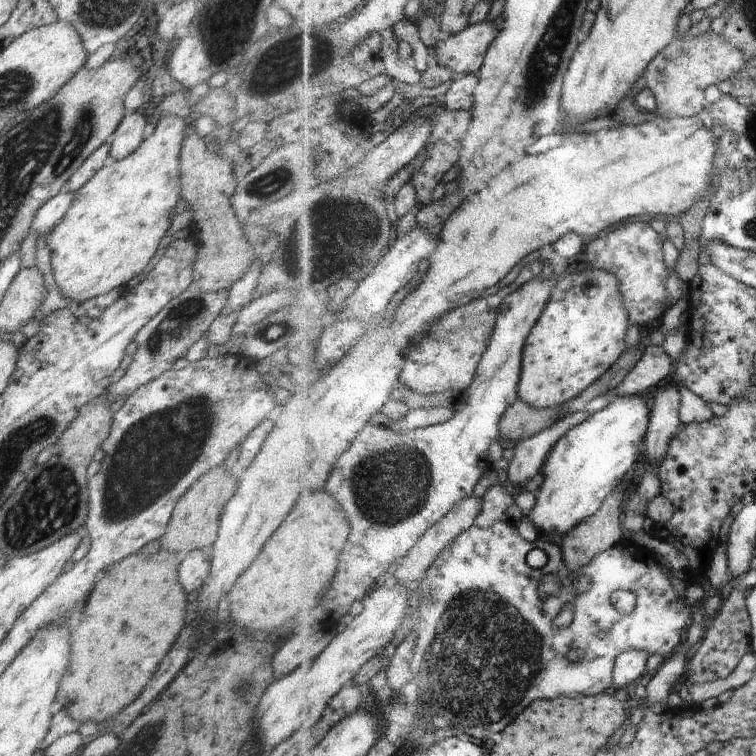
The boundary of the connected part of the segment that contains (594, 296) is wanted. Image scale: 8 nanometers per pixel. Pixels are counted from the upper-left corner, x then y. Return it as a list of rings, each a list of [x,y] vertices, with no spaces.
[[[587,267],[583,272],[559,276],[550,304],[526,342],[520,398],[536,408],[556,408],[565,405],[572,398],[578,398],[625,354],[628,348],[628,328],[630,311],[626,308],[621,280],[613,272]]]

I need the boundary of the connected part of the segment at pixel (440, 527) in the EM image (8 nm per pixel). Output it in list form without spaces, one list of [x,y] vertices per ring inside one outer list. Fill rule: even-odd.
[[[471,496],[462,503],[458,503],[456,507],[446,515],[440,524],[435,524],[434,528],[423,536],[414,548],[410,550],[410,556],[404,560],[404,564],[400,567],[395,567],[394,575],[401,584],[417,585],[424,577],[433,570],[437,565],[438,560],[445,554],[446,548],[450,546],[457,538],[460,538],[464,532],[469,531],[470,528],[476,524],[476,518],[482,514],[482,499]]]

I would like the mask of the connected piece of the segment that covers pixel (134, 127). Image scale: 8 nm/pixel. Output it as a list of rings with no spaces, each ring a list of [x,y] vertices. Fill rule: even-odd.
[[[134,111],[125,115],[110,137],[110,159],[120,161],[134,153],[144,141],[146,125],[145,116],[140,112]]]

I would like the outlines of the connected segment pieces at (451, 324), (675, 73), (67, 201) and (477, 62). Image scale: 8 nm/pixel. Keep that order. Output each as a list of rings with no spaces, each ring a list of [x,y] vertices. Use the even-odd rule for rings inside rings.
[[[531,262],[521,270],[511,285],[496,289],[466,306],[459,306],[442,320],[434,323],[419,347],[410,353],[409,363],[406,364],[405,374],[401,378],[402,381],[406,380],[405,385],[423,394],[428,401],[439,392],[452,390],[458,396],[468,391],[476,380],[476,372],[482,357],[492,342],[504,300],[509,294],[520,290],[527,282],[540,278],[546,262]]]
[[[712,32],[702,36],[677,36],[670,48],[658,55],[643,76],[647,86],[656,95],[658,108],[654,111],[658,116],[666,118],[690,118],[698,116],[709,104],[706,100],[706,90],[712,84],[720,84],[729,80],[745,68],[745,55],[736,46],[732,46],[724,35],[714,36]]]
[[[63,189],[57,196],[48,200],[39,209],[39,212],[36,212],[31,229],[37,232],[38,238],[42,238],[44,241],[47,239],[47,234],[64,217],[74,198],[75,192]],[[40,234],[44,234],[44,236],[40,236]]]
[[[496,21],[471,24],[466,30],[439,41],[434,47],[433,61],[451,68],[458,76],[478,75],[500,32]]]

